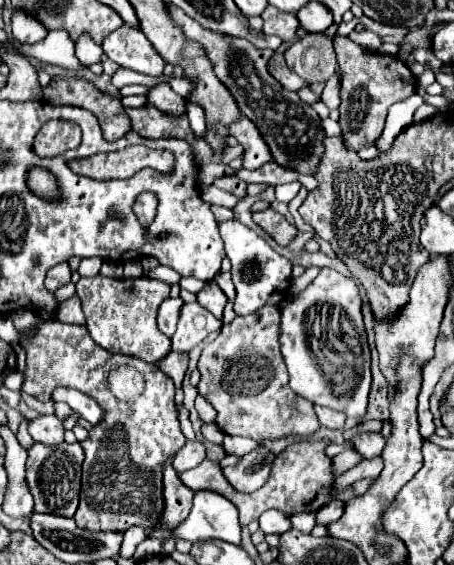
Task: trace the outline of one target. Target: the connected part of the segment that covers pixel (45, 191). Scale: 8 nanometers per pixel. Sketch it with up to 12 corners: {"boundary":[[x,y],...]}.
{"boundary":[[45,168],[27,172],[27,188],[43,200],[61,196],[55,176]]}

